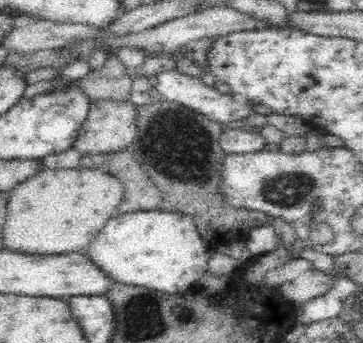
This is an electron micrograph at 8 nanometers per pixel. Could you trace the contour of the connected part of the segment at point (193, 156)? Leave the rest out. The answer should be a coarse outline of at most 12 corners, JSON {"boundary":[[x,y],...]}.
{"boundary":[[160,100],[136,106],[133,159],[159,210],[215,249],[269,214],[217,193],[220,126]]}

